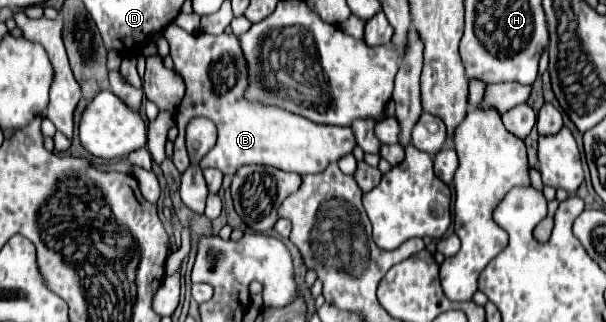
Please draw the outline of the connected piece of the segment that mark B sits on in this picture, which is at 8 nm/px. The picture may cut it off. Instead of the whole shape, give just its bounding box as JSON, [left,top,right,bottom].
[162,24,356,176]

